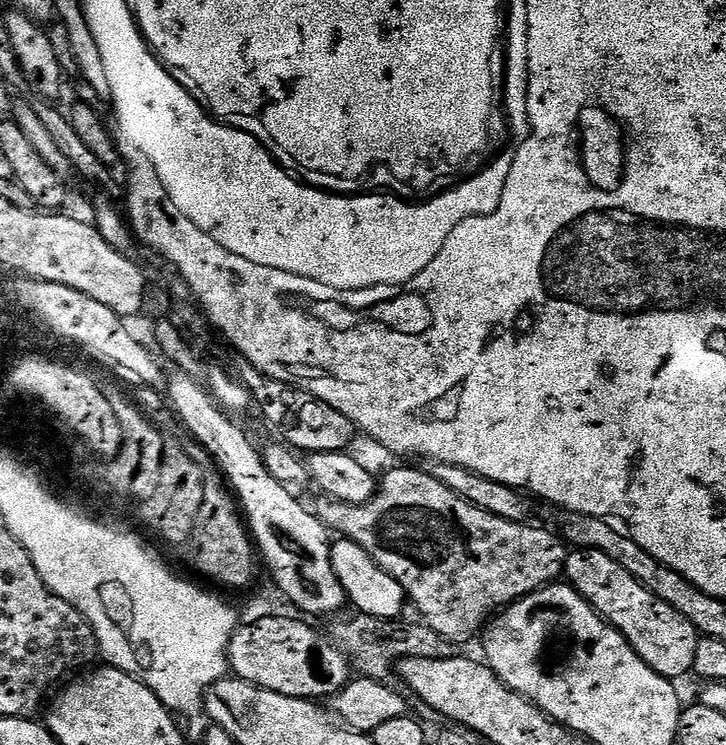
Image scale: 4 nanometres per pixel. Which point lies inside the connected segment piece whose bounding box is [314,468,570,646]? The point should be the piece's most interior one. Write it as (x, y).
(459, 565)

